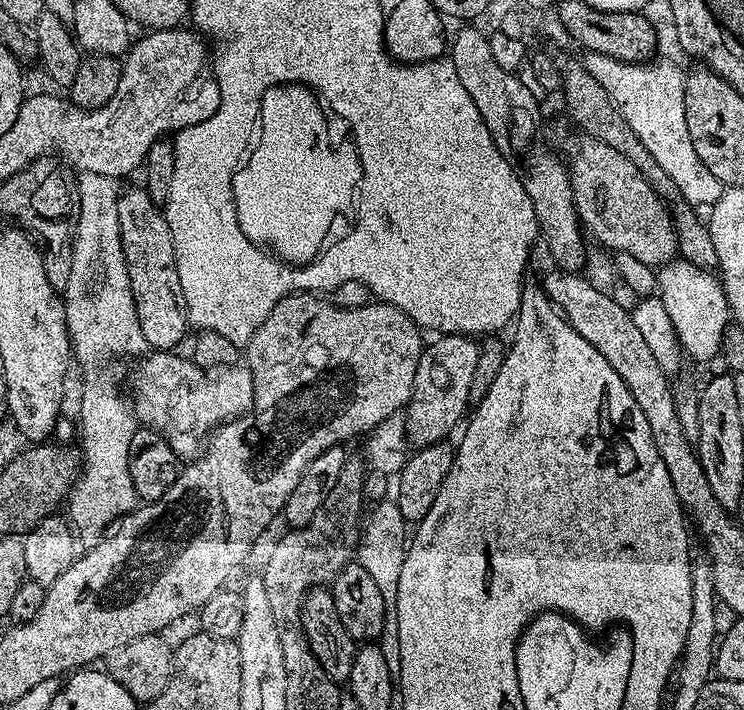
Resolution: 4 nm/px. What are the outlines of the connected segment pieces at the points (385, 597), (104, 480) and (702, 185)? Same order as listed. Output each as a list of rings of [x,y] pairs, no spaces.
[[[395,499],[380,501],[371,512],[369,518],[367,515],[365,526],[361,531],[360,542],[357,545],[356,562],[360,564],[382,596],[384,616],[383,630],[378,637],[378,646],[382,650],[382,656],[386,664],[390,666],[393,674],[398,674],[401,670],[401,655],[399,653],[399,635],[398,635],[398,616],[397,616],[397,594],[398,577],[401,573],[404,553],[408,545],[408,522],[402,518],[402,512],[398,508]]]
[[[79,173],[80,220],[76,223],[76,241],[73,242],[70,282],[62,289],[68,337],[72,340],[72,354],[77,365],[84,364],[84,393],[80,396],[80,420],[78,436],[84,439],[82,447],[82,471],[72,485],[66,501],[67,519],[70,521],[79,543],[91,546],[101,539],[119,521],[137,507],[138,497],[130,476],[130,442],[138,429],[136,413],[127,399],[119,396],[119,378],[115,364],[131,356],[145,355],[148,343],[138,326],[138,310],[134,306],[134,294],[130,290],[130,274],[124,265],[122,242],[118,230],[118,206],[116,197],[122,188],[117,177],[106,174]]]
[[[588,52],[585,57],[582,60],[585,70],[596,79],[598,86],[602,86],[602,90],[606,90],[612,105],[620,111],[630,130],[638,134],[638,142],[646,146],[650,158],[654,158],[674,185],[678,186],[682,198],[697,210],[711,209],[718,198],[722,198],[726,185],[714,178],[706,166],[702,166],[702,158],[698,158],[694,142],[690,142],[684,105],[685,69],[660,59],[628,64],[597,52]]]

